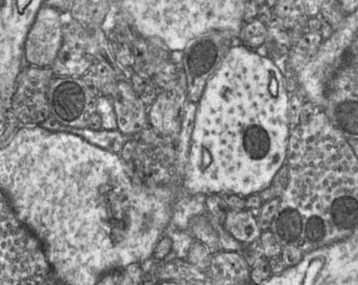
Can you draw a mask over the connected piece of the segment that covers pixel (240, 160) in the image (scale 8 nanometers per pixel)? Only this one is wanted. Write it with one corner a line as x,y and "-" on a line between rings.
239,42
232,43
197,102
189,161
182,180
183,190
191,195
232,192
246,198
270,186
276,172
286,163
291,131
289,97
277,61
261,49
251,49

